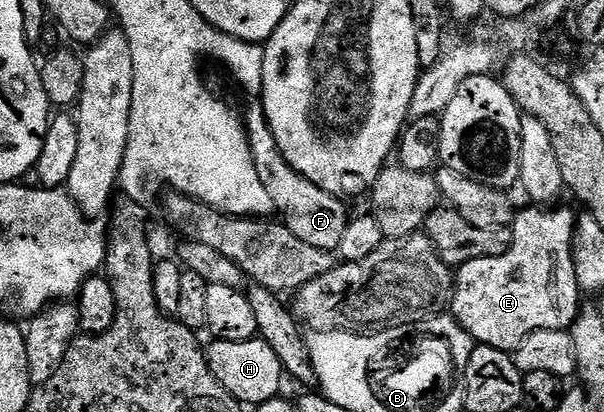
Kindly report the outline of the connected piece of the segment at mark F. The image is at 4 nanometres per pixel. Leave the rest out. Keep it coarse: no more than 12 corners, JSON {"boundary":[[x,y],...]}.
{"boundary":[[255,101],[242,121],[261,185],[300,241],[338,252],[348,204],[289,166]]}

